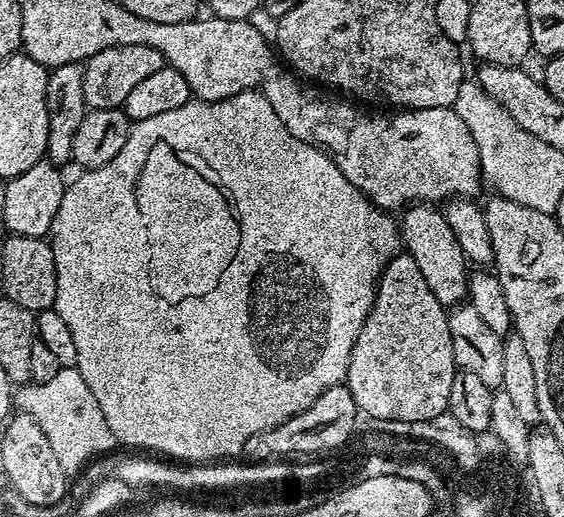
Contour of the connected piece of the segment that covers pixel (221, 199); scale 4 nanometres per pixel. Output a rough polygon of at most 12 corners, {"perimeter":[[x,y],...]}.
{"perimeter":[[247,90],[131,127],[48,233],[115,441],[345,381],[393,215]]}

